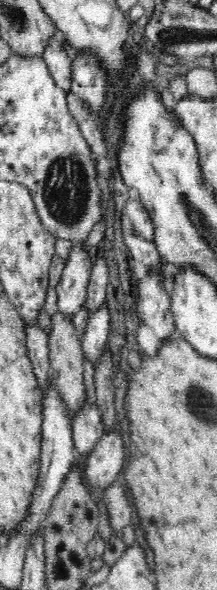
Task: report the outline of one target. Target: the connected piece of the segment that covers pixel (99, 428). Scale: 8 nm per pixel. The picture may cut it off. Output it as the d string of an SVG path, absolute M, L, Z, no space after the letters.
M84 401L72 420L75 453L88 455L104 434L103 414L96 403Z

